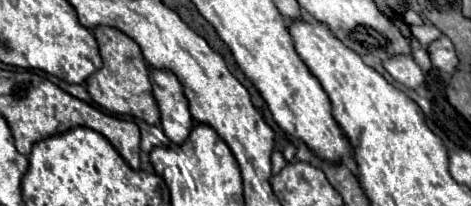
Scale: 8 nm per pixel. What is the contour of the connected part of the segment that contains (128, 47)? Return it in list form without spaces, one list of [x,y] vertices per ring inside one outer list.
[[[98,26],[94,30],[94,36],[98,40],[100,56],[102,56],[102,70],[92,74],[86,82],[86,88],[94,102],[98,102],[102,108],[114,114],[130,114],[134,118],[140,118],[148,122],[150,126],[160,124],[160,110],[156,106],[154,94],[152,94],[152,84],[150,84],[150,72],[148,64],[144,62],[140,46],[128,38],[124,32],[108,26]]]

